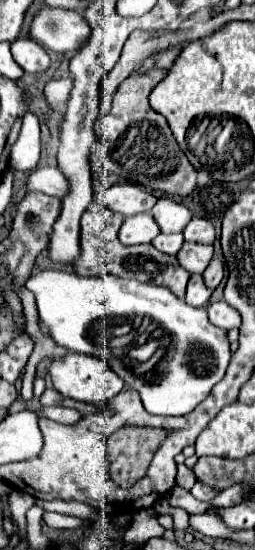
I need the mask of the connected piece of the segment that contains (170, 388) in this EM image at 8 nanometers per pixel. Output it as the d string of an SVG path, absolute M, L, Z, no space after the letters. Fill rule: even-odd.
M44 268L32 274L26 280L26 288L36 296L40 322L48 328L50 338L70 352L102 358L128 386L138 390L144 408L150 414L190 414L202 400L208 398L210 390L224 378L226 366L230 362L230 344L226 338L226 330L210 324L206 308L194 308L186 304L168 288L142 284L136 280L124 280L112 274L78 276L74 272L52 268ZM134 314L144 314L152 318L170 336L166 354L154 366L152 382L144 380L144 376L136 376L128 366L124 366L122 348L118 346L118 340L122 340L118 336L122 336L124 332L124 316Z

